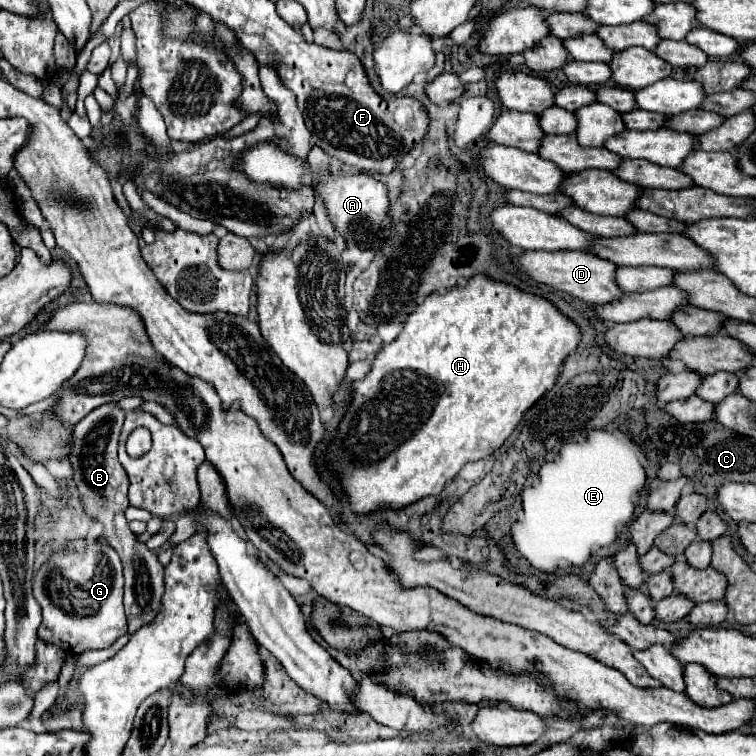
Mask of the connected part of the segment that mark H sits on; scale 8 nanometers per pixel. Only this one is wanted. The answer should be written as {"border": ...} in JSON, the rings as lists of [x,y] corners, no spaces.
{"border":[[[484,273],[474,275],[462,287],[448,289],[444,295],[432,293],[430,297],[426,297],[424,305],[418,305],[418,309],[406,319],[404,331],[398,335],[398,339],[384,345],[382,351],[376,355],[372,371],[362,381],[354,383],[352,407],[348,409],[346,417],[340,421],[338,435],[330,443],[330,463],[334,463],[334,471],[338,473],[342,487],[350,497],[352,511],[358,513],[358,515],[366,515],[366,513],[378,509],[380,505],[404,507],[404,505],[410,505],[410,503],[414,503],[414,501],[418,501],[426,495],[438,495],[442,491],[446,479],[454,479],[464,463],[488,457],[494,449],[498,449],[512,435],[512,431],[520,423],[520,417],[546,391],[550,391],[554,387],[564,359],[578,349],[580,339],[582,339],[580,327],[570,317],[566,317],[552,301],[548,301],[540,295],[522,291],[522,289],[510,285],[510,283],[494,281],[494,279],[486,277]]]}

